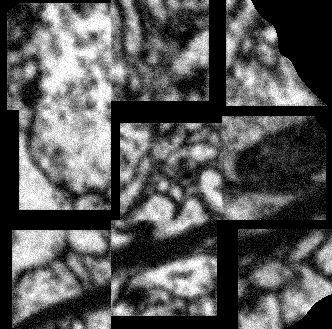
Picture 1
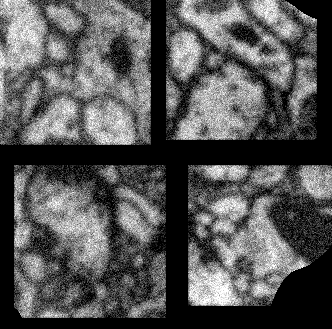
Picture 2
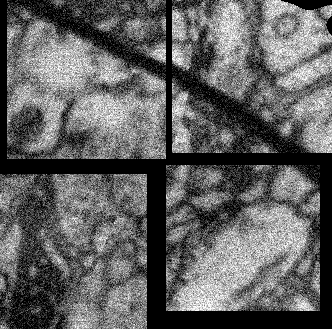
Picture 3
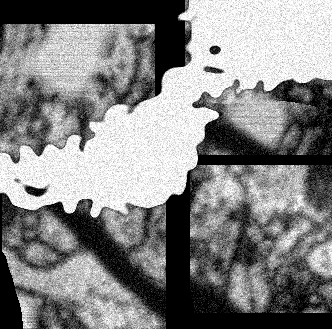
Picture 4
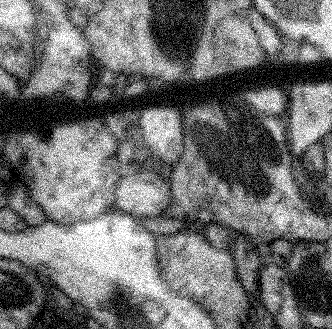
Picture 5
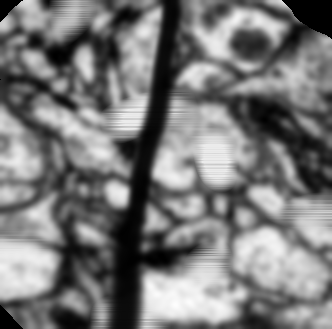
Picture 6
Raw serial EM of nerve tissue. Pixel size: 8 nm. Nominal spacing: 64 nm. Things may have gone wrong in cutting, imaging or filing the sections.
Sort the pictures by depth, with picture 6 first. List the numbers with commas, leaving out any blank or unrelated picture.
6, 3, 2, 4, 5, 1

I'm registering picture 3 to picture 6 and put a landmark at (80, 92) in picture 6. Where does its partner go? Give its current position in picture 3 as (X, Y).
(193, 30)

